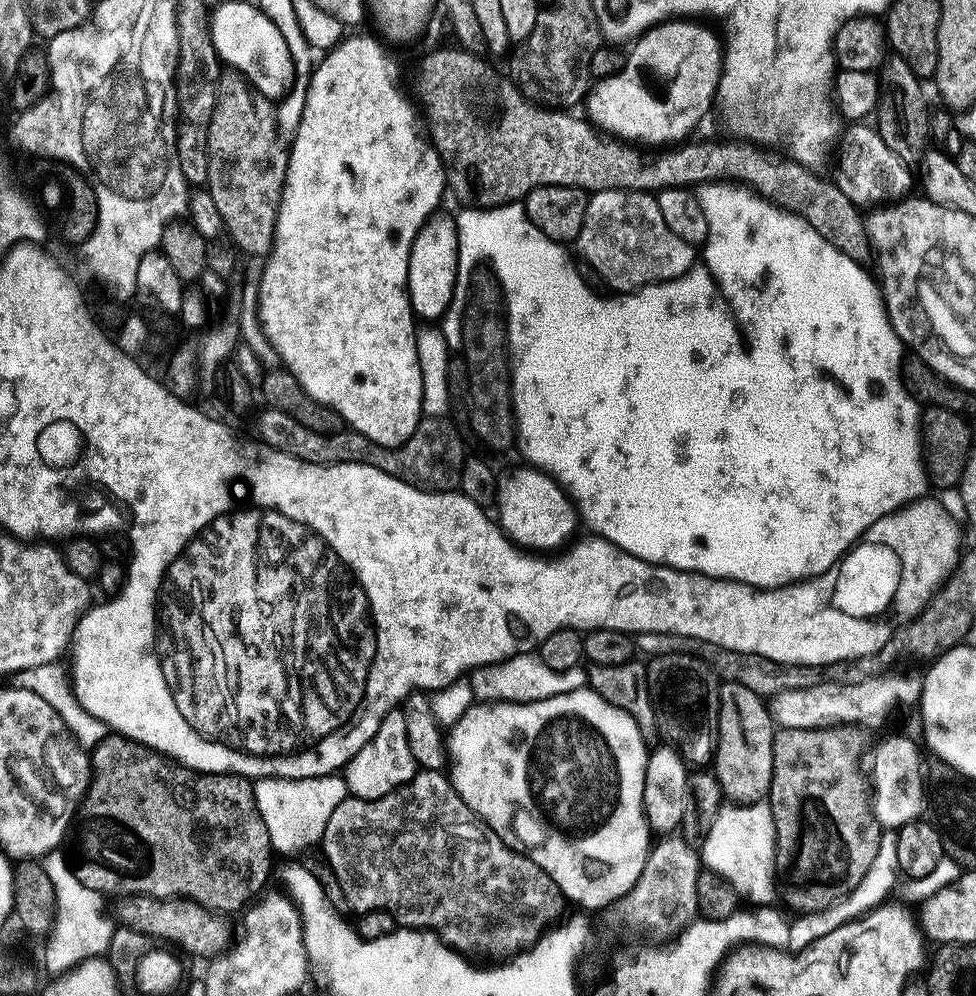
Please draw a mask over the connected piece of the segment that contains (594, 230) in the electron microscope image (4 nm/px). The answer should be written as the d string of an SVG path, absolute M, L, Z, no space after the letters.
M607 188L591 193L586 206L586 218L582 221L582 230L574 244L575 247L580 247L581 258L616 294L634 292L648 284L665 284L667 280L686 275L698 260L698 252L694 245L678 238L678 234L674 234L674 230L666 226L666 218L662 218L658 202L651 191L628 192L624 188Z

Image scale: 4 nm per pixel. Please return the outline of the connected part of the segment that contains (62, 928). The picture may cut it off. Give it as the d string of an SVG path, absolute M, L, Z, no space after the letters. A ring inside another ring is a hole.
M60 850L49 852L42 860L46 878L54 882L56 895L56 921L52 923L52 931L46 940L48 945L44 948L44 968L52 972L53 977L71 972L84 960L103 957L108 951L114 931L114 923L104 913L104 900L99 896L101 893L95 887L92 889L90 885L83 884L72 873L72 868L64 861L62 853Z

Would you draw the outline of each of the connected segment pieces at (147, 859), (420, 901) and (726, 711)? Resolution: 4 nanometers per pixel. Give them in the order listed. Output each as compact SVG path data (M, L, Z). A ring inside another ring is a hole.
M108 734L96 749L91 749L92 781L88 783L88 795L84 797L78 809L78 816L88 816L88 820L100 820L100 816L112 816L112 820L120 820L120 828L132 828L132 832L124 832L124 836L132 836L132 840L120 840L120 844L116 844L116 836L112 836L108 844L100 844L104 852L100 852L100 857L95 863L103 867L116 868L117 876L102 877L99 887L109 888L112 892L125 892L123 895L128 898L149 896L154 900L188 900L189 903L197 904L213 914L236 911L239 913L245 905L255 901L265 891L264 883L272 872L272 859L274 859L270 830L266 830L266 822L262 822L253 781L247 776L237 776L231 772L197 772L196 769L188 768L175 759L165 758L163 755L156 756L156 754L158 754L156 748L147 748L137 740L130 740L119 734Z
M417 771L415 778L410 782L406 782L400 788L395 788L390 794L378 798L377 802L378 808L382 808L384 802L386 802L386 806L392 808L390 810L392 812L392 822L380 822L378 832L364 832L364 810L360 810L360 806L364 806L364 800L345 798L336 807L334 814L330 814L330 822L326 822L326 830L322 841L324 856L328 859L328 864L332 867L332 872L336 875L337 882L340 883L340 892L344 895L345 902L356 911L356 914L373 912L375 908L383 908L384 911L396 919L397 925L408 930L433 930L440 934L445 943L451 944L464 952L467 952L466 950L470 952L504 952L506 950L516 952L527 945L524 943L532 939L545 926L551 916L555 914L560 904L562 905L560 891L550 878L550 874L546 874L546 870L539 868L524 853L516 852L509 844L502 842L502 838L498 838L498 834L494 834L492 829L476 815L476 812L470 810L470 806L466 806L466 802L456 795L456 789L452 787L451 779L443 771ZM356 808L360 810L362 816L352 820L352 816L356 816Z
M738 682L721 683L714 705L714 735L714 771L725 797L741 804L767 797L772 787L774 717L765 697L738 686Z

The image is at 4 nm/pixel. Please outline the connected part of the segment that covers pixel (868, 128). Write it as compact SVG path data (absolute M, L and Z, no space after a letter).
M852 122L847 127L840 140L840 153L836 156L834 183L838 190L842 190L842 194L857 206L880 206L911 193L914 188L913 169L911 172L906 161L886 146L879 131L868 122Z

